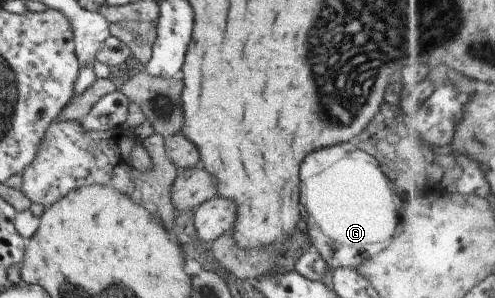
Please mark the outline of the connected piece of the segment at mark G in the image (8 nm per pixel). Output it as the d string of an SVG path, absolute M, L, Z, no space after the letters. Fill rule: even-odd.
M347 142L345 145L333 145L319 151L309 153L305 161L301 163L301 203L307 211L307 227L311 244L321 258L335 269L339 266L344 268L356 268L361 262L377 255L385 249L390 239L399 230L400 221L403 219L403 193L397 191L397 197L391 187L392 177L385 177L381 171L380 163L375 157L367 155L358 148L357 142Z

